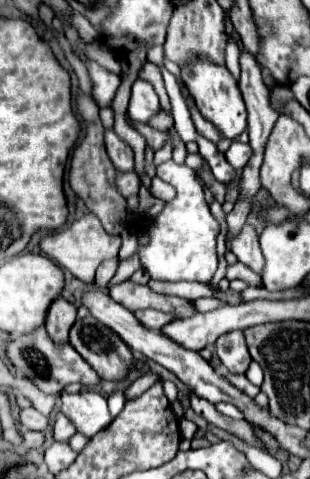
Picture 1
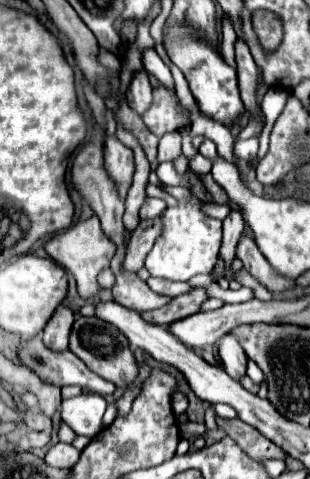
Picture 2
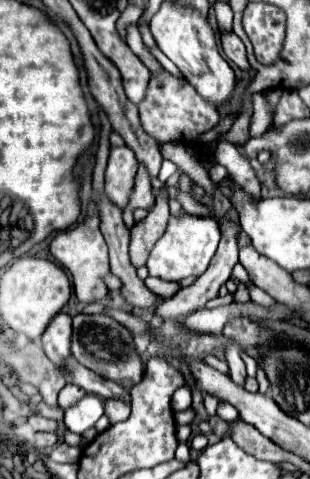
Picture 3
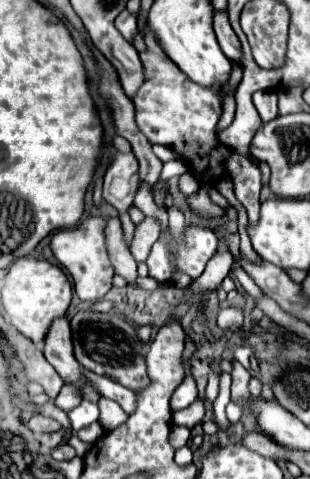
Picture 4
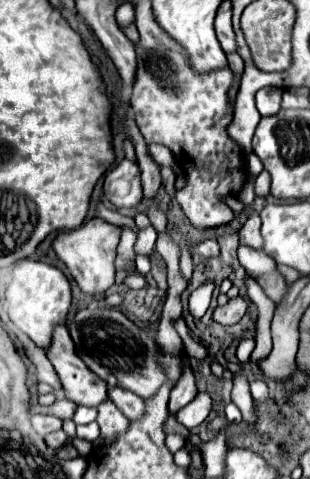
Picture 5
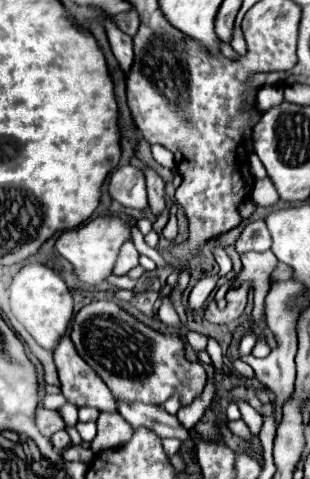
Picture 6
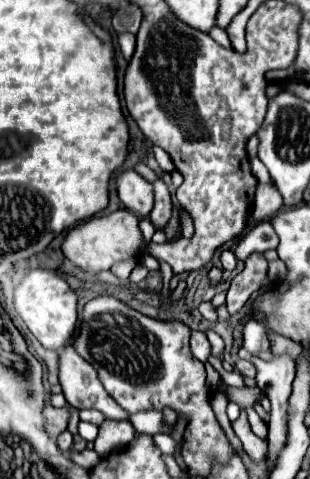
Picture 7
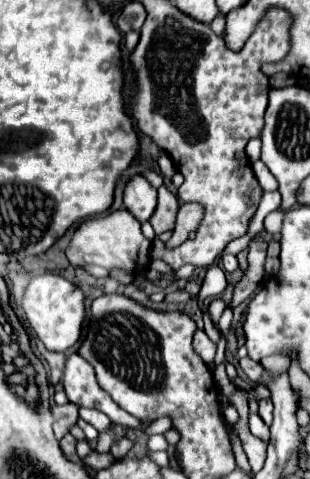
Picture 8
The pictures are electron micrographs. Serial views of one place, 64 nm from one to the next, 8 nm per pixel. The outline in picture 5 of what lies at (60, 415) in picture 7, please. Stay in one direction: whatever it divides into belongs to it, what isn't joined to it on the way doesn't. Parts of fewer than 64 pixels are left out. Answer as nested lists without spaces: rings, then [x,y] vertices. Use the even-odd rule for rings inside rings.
[[[34,414],[32,416],[32,426],[38,434],[50,434],[54,430],[60,430],[62,428],[62,420],[56,418],[56,416],[46,416],[46,414]]]

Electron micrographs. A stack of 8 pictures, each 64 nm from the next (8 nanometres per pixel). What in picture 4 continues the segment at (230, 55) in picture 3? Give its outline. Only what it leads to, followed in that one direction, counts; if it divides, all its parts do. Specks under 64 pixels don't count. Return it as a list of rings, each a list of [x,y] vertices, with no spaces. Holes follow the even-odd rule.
[[[216,12],[214,14],[214,32],[218,38],[218,44],[222,48],[222,52],[230,58],[230,60],[240,60],[240,42],[238,36],[234,34],[230,22],[228,22],[228,14],[226,12]]]

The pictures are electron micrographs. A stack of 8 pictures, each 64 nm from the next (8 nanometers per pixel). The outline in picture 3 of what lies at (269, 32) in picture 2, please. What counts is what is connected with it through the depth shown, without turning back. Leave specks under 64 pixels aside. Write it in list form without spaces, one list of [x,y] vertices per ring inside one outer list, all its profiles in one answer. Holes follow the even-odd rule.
[[[252,2],[244,8],[242,26],[254,46],[254,54],[262,64],[274,64],[280,58],[286,32],[286,16],[282,8],[264,2]]]

